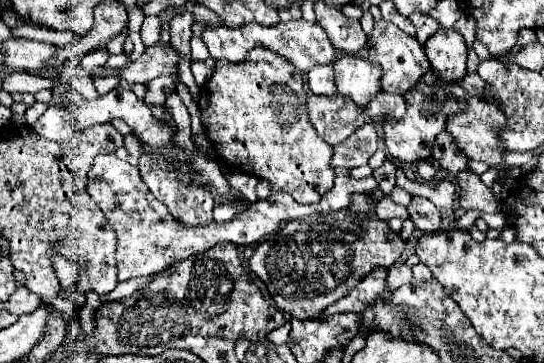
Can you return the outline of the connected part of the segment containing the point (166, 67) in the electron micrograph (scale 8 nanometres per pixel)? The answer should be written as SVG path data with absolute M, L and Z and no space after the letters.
M157 42L151 48L145 48L143 56L121 70L121 80L147 84L157 76L177 76L179 74L179 54L171 50L169 42Z

